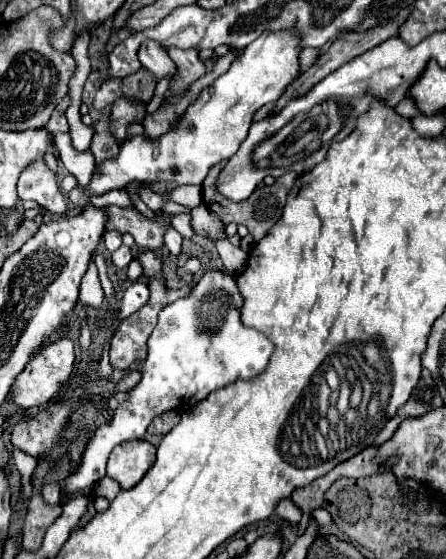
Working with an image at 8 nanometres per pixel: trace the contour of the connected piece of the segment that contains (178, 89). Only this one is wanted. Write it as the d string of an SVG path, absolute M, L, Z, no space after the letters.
M170 47L168 55L172 57L172 61L176 63L178 75L172 81L172 93L182 93L186 91L186 87L190 83L194 83L198 77L202 77L206 73L204 63L198 59L198 51L196 49L178 49L178 47Z

